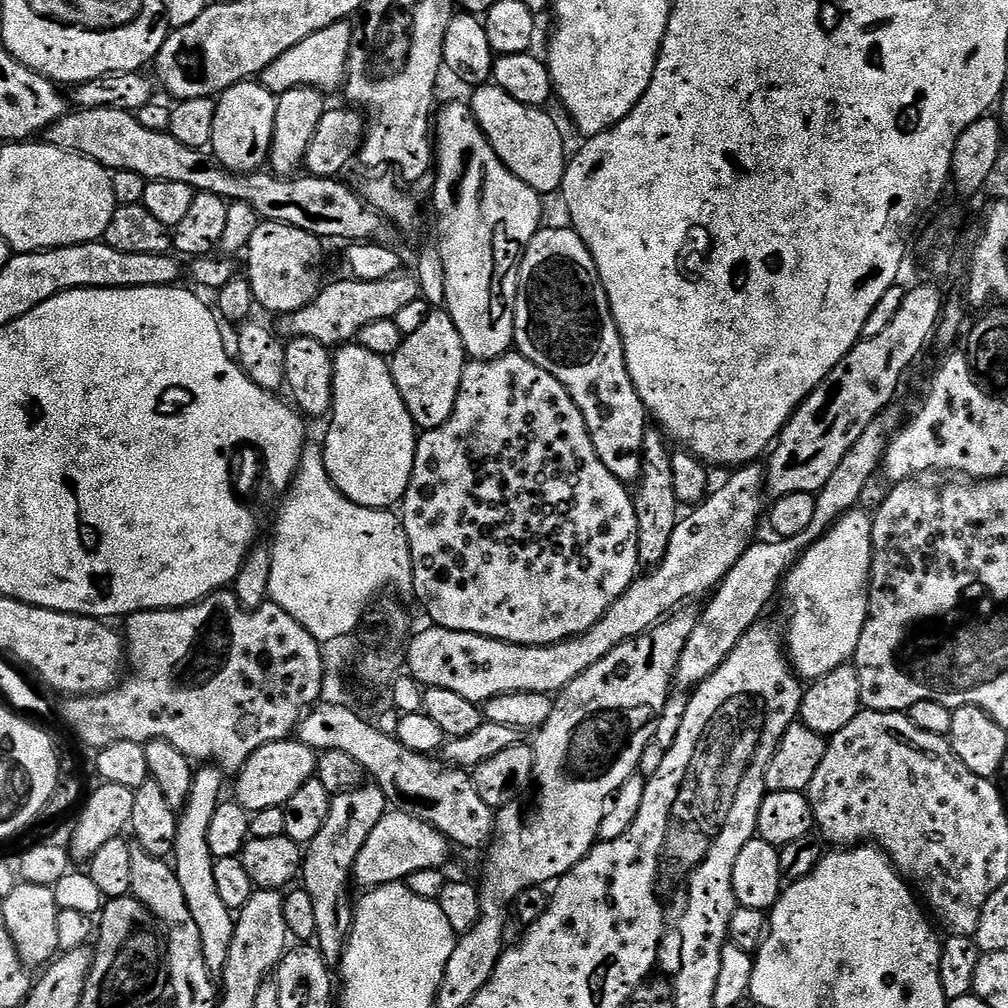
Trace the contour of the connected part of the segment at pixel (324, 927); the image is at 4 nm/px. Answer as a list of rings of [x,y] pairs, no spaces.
[[[365,782],[359,788],[349,792],[338,792],[332,797],[330,814],[326,814],[326,823],[322,825],[322,830],[318,830],[318,838],[314,838],[311,844],[307,845],[302,856],[302,887],[308,891],[310,898],[314,898],[314,919],[316,921],[315,947],[320,949],[324,955],[324,961],[330,966],[339,965],[344,956],[344,948],[348,944],[348,935],[352,933],[352,918],[354,915],[353,905],[348,905],[348,887],[353,887],[354,862],[358,858],[358,853],[362,851],[362,846],[366,846],[366,838],[382,822],[384,815],[390,811],[390,805],[386,794],[374,782]]]

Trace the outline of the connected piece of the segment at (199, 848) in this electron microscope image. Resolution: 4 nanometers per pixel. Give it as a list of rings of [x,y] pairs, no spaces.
[[[200,766],[195,769],[190,794],[186,798],[183,808],[179,809],[178,815],[178,838],[176,839],[176,851],[174,853],[174,867],[178,883],[182,885],[182,895],[186,897],[186,906],[190,906],[190,914],[194,923],[198,926],[198,935],[202,938],[202,958],[206,958],[206,966],[213,974],[223,973],[226,966],[226,958],[230,958],[230,942],[234,942],[234,930],[236,921],[234,913],[222,903],[222,897],[218,895],[218,885],[214,882],[214,866],[216,860],[210,850],[210,821],[214,819],[214,810],[222,802],[220,796],[224,792],[225,773],[215,766]]]

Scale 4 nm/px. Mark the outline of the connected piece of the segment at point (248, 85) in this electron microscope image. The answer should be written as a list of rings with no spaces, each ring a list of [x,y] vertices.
[[[255,79],[244,80],[221,92],[214,110],[214,138],[210,151],[231,172],[258,172],[268,164],[268,151],[274,138],[277,97]]]

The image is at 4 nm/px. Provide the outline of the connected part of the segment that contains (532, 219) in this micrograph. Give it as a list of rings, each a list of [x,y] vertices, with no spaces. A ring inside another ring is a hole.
[[[448,104],[434,120],[434,176],[432,206],[436,210],[436,232],[440,253],[446,266],[446,298],[450,319],[464,343],[465,353],[474,360],[492,360],[502,356],[514,344],[514,310],[520,285],[520,263],[528,243],[542,227],[541,193],[522,182],[494,154],[486,134],[478,126],[471,107]]]

